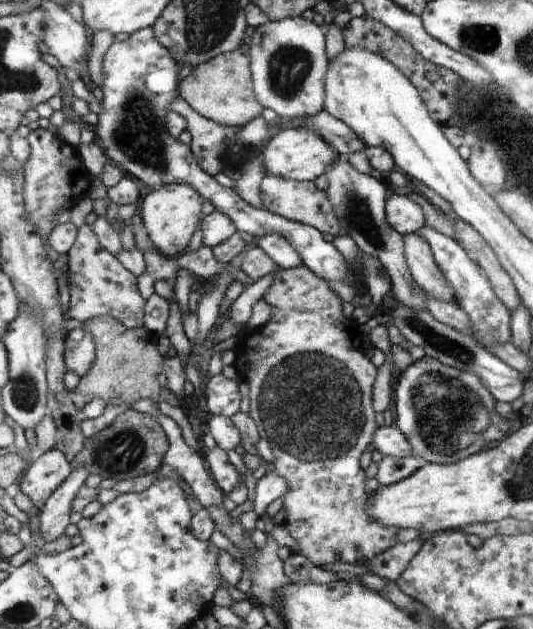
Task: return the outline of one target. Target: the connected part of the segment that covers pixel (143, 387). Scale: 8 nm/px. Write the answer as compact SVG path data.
M98 316L86 322L86 328L95 342L97 360L92 368L71 392L74 406L82 410L90 400L102 398L108 402L114 398L122 402L150 400L150 402L168 402L179 406L181 400L166 386L161 386L157 377L162 373L162 364L167 354L161 354L157 347L157 339L146 327L129 329L114 316Z

